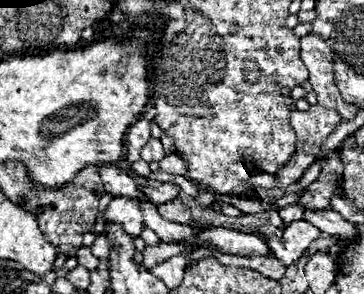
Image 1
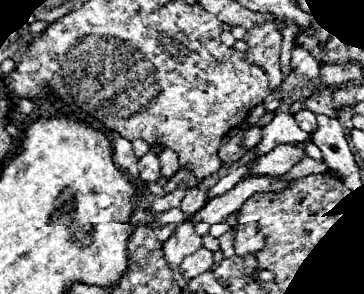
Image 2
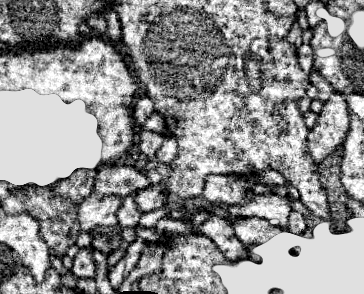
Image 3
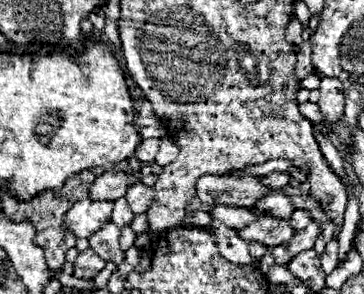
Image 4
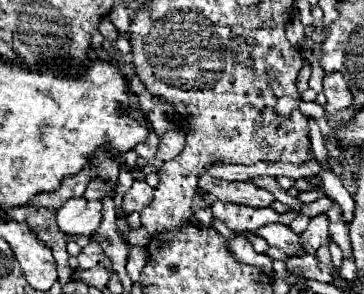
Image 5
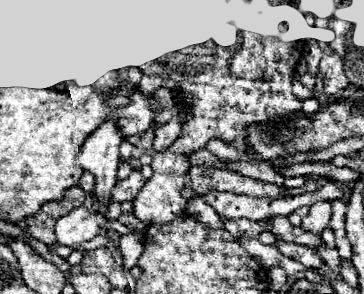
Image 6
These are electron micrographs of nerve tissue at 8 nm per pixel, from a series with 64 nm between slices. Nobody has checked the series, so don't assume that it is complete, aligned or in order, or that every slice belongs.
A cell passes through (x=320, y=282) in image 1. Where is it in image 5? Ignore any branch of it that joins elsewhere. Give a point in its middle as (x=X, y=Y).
(x=303, y=266)

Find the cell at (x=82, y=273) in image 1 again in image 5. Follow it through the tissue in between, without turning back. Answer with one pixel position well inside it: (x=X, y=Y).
(x=91, y=256)

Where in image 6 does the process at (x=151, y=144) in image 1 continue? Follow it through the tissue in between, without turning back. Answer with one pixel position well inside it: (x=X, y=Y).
(x=144, y=142)

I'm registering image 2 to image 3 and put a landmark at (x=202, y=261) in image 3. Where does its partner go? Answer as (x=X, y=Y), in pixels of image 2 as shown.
(x=265, y=211)

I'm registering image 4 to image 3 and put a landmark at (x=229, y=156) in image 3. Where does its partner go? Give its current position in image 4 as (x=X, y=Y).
(x=226, y=158)

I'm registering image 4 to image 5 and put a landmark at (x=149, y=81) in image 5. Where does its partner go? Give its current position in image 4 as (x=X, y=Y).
(x=150, y=89)

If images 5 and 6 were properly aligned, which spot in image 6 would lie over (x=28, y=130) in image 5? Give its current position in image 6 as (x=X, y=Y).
(x=31, y=140)

